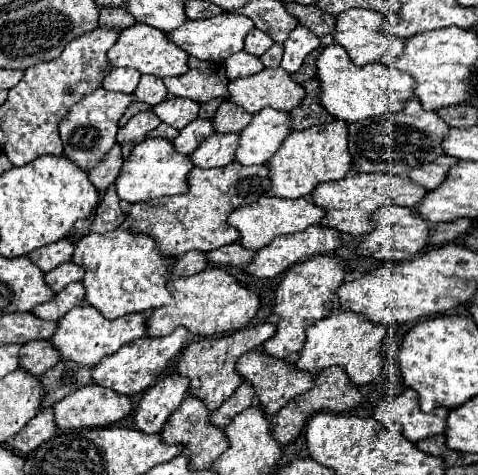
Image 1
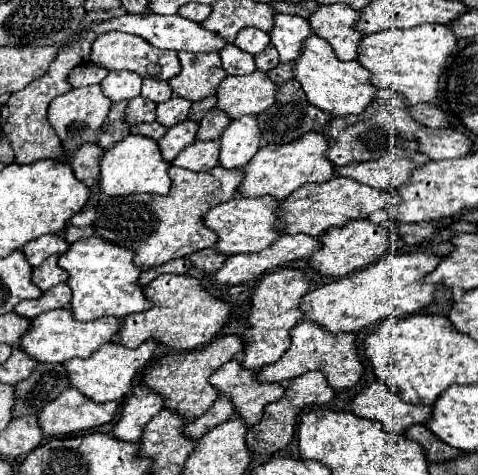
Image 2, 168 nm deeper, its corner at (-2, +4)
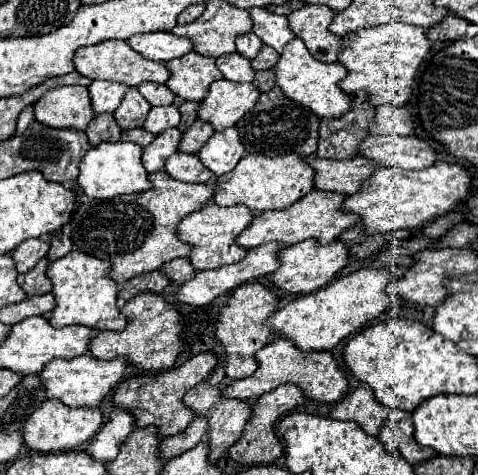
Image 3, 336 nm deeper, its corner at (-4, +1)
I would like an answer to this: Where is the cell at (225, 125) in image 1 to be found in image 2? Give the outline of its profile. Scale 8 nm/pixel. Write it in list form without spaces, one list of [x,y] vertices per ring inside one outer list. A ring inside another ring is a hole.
[[[211,109],[201,121],[199,121],[199,131],[195,135],[197,141],[215,141],[221,137],[223,129],[227,129],[227,125],[231,123],[231,119],[215,109]]]

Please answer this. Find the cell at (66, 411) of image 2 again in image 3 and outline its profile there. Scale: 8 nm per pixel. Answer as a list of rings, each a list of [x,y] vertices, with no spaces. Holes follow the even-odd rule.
[[[47,400],[25,422],[23,428],[25,446],[37,452],[75,450],[77,446],[91,440],[99,432],[101,422],[103,422],[103,412],[99,408],[69,408],[67,404],[61,404],[61,400]]]

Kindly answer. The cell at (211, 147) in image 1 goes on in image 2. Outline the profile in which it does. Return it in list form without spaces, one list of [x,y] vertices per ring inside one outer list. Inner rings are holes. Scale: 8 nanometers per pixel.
[[[195,141],[193,145],[187,145],[183,149],[183,153],[179,153],[171,161],[171,165],[181,167],[181,169],[189,169],[189,171],[195,171],[195,173],[209,171],[219,161],[217,159],[219,157],[217,145],[219,145],[219,141],[213,141],[213,143],[211,141]]]

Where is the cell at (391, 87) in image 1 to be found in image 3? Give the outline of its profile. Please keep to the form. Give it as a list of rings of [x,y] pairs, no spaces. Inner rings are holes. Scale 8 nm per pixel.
[[[295,38],[285,46],[285,50],[273,70],[277,74],[277,86],[283,90],[283,94],[295,102],[307,106],[319,118],[343,116],[345,110],[351,110],[351,106],[353,106],[353,98],[347,92],[341,92],[341,86],[339,86],[339,82],[347,76],[347,68],[343,68],[341,62],[325,64],[325,62],[319,62],[317,58],[309,56],[309,50],[305,48],[305,42],[301,38]]]

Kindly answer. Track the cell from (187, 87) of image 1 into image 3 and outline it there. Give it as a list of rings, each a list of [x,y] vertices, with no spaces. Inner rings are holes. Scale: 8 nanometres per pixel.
[[[189,52],[181,58],[169,60],[167,68],[171,72],[171,78],[165,84],[175,96],[185,102],[201,102],[207,96],[209,86],[215,80],[221,80],[221,72],[215,68],[215,60],[197,52]]]

